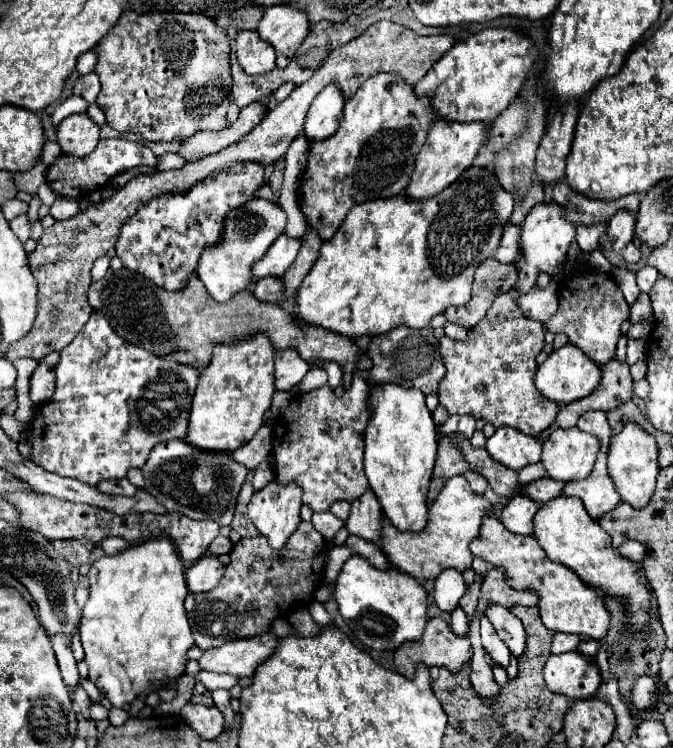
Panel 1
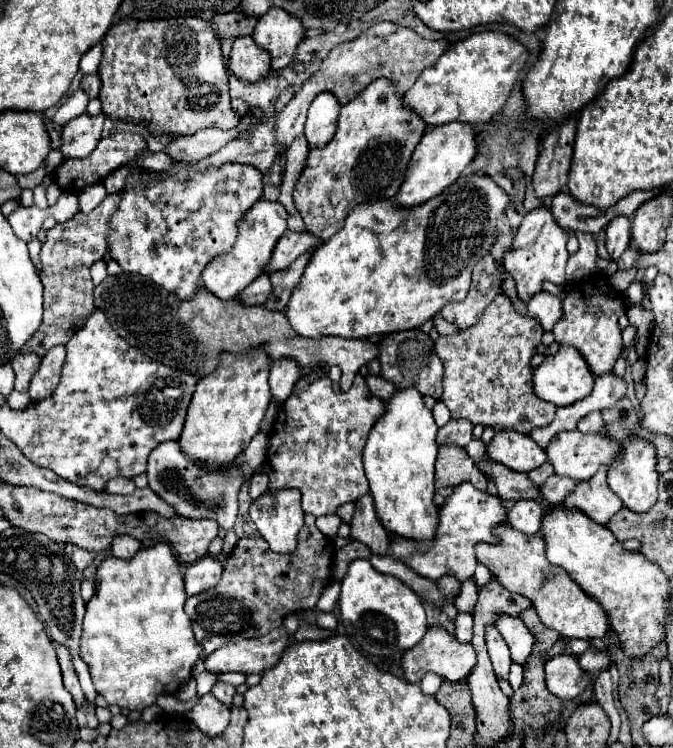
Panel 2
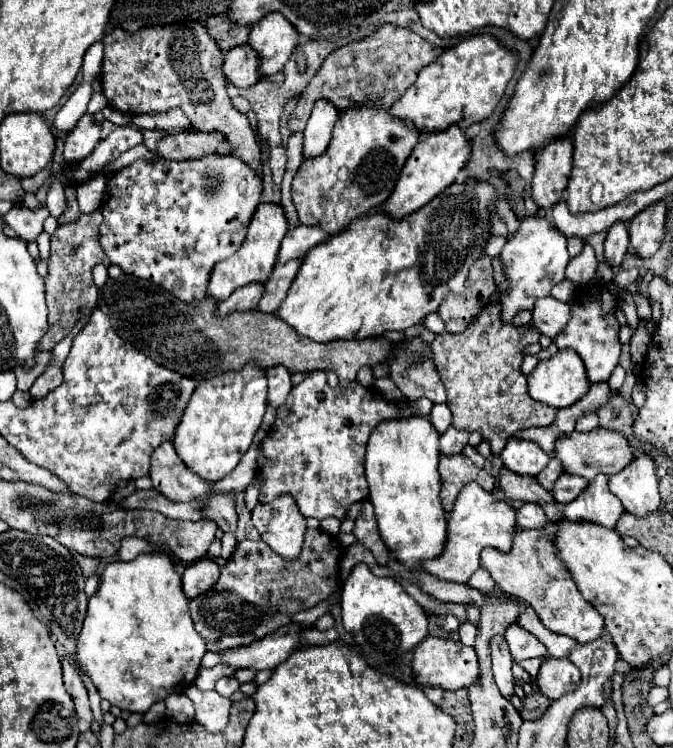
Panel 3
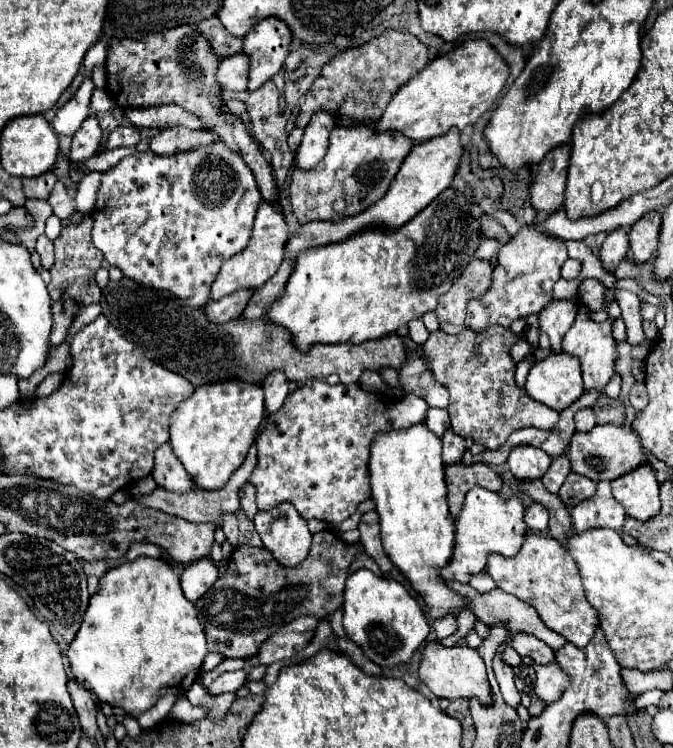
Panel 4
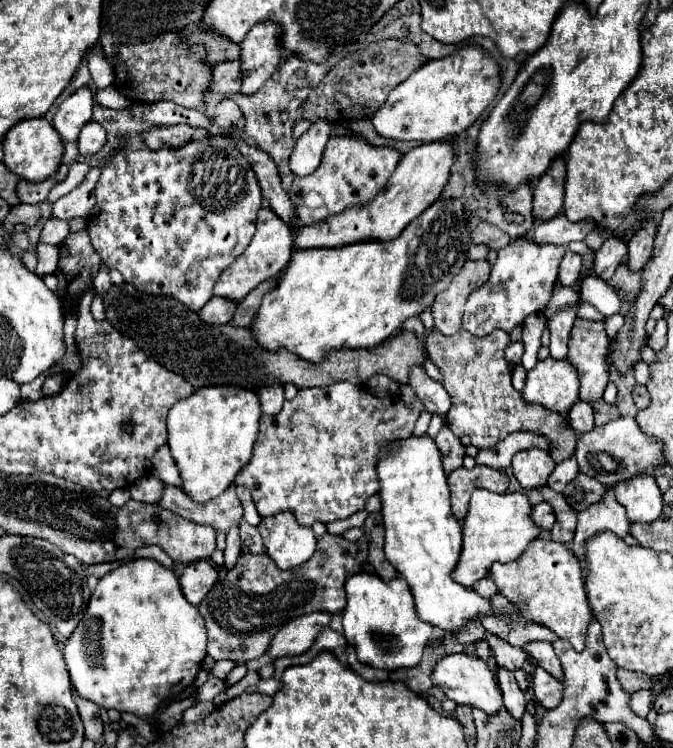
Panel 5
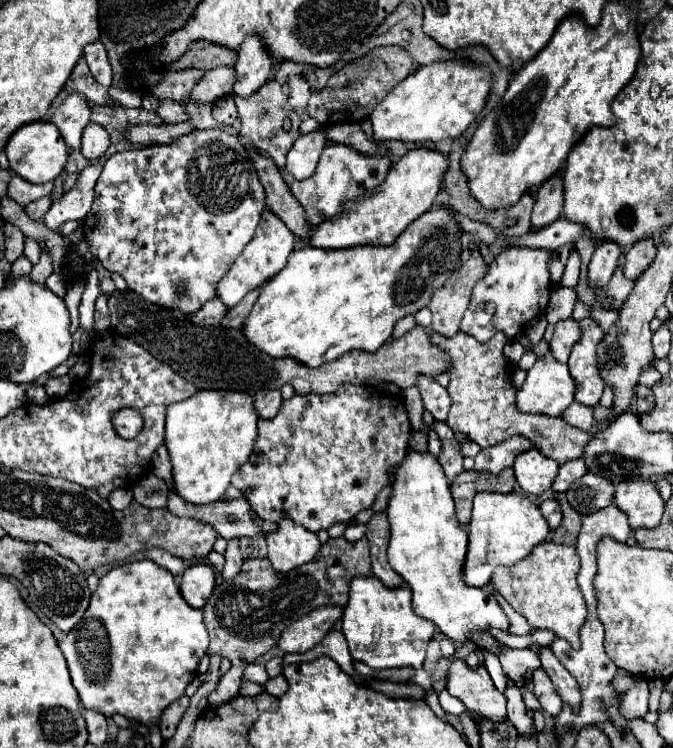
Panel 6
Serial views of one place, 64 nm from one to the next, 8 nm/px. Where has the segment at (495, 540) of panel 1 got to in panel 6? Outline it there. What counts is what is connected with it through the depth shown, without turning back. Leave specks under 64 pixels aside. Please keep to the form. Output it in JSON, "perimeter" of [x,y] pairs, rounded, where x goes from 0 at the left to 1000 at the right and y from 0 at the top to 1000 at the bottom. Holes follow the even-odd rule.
{"perimeter":[[[814,722],[814,725],[802,725],[799,730],[793,730],[790,741],[785,741],[785,746],[773,749],[767,757],[761,757],[761,759],[740,757],[731,767],[731,783],[749,797],[749,802],[770,821],[776,821],[785,829],[785,834],[790,840],[820,842],[829,853],[844,856],[853,869],[862,869],[862,837],[868,837],[874,818],[871,818],[871,805],[868,805],[859,778],[856,778],[859,762],[862,762],[862,746],[859,746],[853,730],[832,730],[832,727]]]}

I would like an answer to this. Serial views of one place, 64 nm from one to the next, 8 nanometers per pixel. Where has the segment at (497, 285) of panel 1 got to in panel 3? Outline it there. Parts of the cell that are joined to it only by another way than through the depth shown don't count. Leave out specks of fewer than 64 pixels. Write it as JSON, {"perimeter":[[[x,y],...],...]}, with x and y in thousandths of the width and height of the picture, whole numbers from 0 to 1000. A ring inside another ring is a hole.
{"perimeter":[[[716,342],[701,353],[695,366],[692,390],[686,396],[666,396],[651,420],[663,433],[666,444],[686,444],[707,425],[707,420],[722,409],[728,396],[737,390],[731,372],[731,345]]]}

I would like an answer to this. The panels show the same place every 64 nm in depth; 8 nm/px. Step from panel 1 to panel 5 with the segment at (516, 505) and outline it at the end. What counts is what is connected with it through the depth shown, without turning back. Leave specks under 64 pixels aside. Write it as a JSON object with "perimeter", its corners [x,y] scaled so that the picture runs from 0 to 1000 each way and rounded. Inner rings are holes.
{"perimeter":[[[802,671],[790,679],[790,698],[796,698],[796,703],[802,703],[805,709],[817,709],[823,701],[823,687],[820,679],[811,671]]]}

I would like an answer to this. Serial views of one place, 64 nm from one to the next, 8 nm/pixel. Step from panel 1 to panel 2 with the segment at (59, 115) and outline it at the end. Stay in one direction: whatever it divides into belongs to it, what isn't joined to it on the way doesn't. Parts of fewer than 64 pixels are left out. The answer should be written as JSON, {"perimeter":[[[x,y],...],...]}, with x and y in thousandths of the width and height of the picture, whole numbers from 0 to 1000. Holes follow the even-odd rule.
{"perimeter":[[[113,120],[107,128],[98,131],[98,136],[86,144],[86,150],[80,152],[80,163],[86,168],[95,168],[101,160],[119,155],[128,150],[128,142],[131,142],[131,128],[122,123],[122,120]]]}

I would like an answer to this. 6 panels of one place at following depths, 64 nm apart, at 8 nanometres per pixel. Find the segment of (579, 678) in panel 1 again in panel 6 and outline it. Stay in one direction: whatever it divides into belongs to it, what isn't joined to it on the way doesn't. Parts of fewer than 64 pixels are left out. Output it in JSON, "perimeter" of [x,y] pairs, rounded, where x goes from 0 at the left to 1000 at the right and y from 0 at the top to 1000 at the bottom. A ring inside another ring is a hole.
{"perimeter":[[[799,893],[799,896],[790,898],[790,914],[793,914],[793,928],[796,928],[799,939],[805,941],[805,947],[814,955],[826,957],[835,949],[835,933],[823,922],[820,909],[814,906],[814,901],[805,893]]]}

